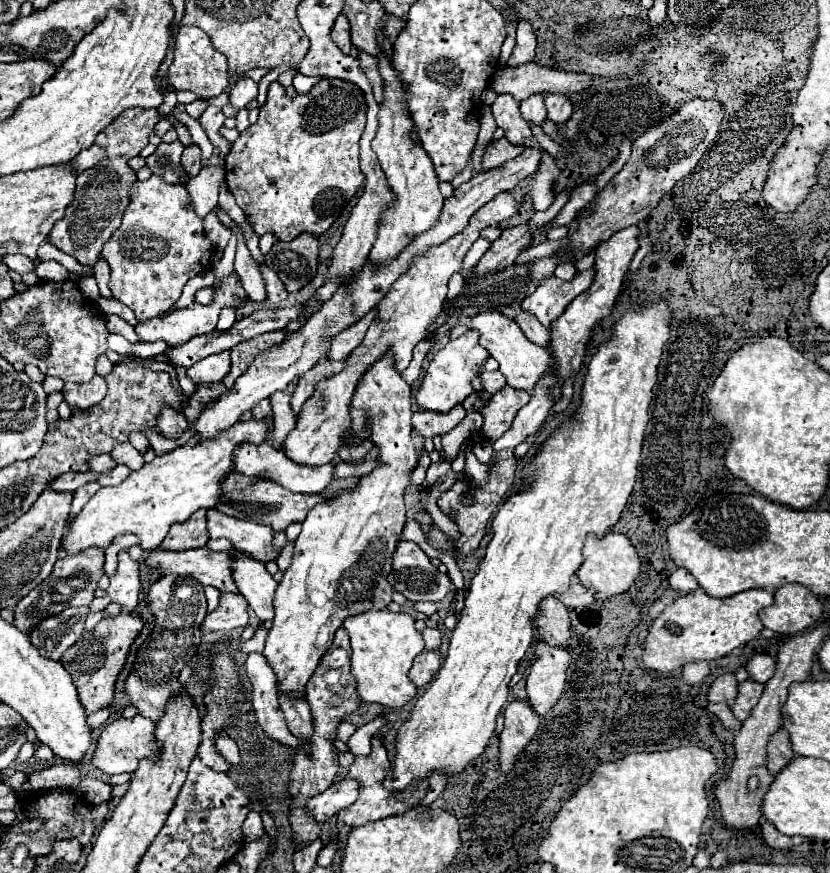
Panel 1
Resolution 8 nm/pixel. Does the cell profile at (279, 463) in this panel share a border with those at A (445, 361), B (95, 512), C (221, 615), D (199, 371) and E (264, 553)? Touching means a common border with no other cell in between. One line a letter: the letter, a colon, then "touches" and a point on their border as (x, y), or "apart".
A: apart
B: touches (240, 444)
C: apart
D: apart
E: apart

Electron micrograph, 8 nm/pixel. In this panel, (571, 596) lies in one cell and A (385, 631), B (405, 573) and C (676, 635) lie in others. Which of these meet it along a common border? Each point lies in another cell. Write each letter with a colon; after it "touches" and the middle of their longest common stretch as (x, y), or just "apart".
A: apart
B: apart
C: apart

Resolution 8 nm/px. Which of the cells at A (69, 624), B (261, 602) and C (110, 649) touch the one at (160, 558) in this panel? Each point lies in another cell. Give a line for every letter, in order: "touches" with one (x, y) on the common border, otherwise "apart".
A: apart
B: touches (230, 572)
C: apart

